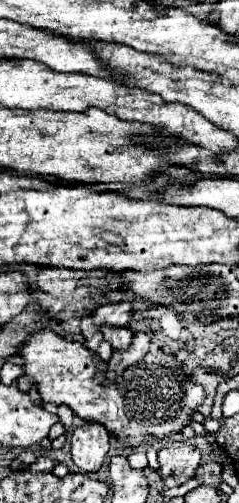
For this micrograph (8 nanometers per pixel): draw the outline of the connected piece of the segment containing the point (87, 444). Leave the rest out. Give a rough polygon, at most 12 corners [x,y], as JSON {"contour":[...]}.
{"contour":[[99,423],[75,427],[71,457],[83,471],[99,471],[109,431]]}

